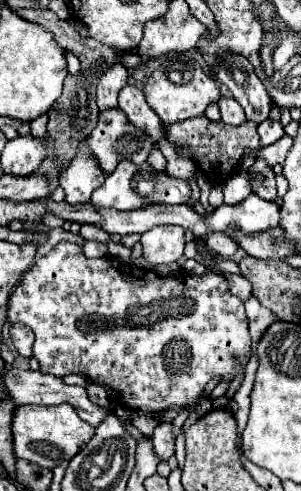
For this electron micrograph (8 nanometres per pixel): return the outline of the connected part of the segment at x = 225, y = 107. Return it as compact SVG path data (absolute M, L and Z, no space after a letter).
M222 97L218 101L218 107L220 107L220 113L222 113L222 121L228 123L228 125L240 125L246 121L246 115L244 115L244 109L236 103L236 99L232 97Z

